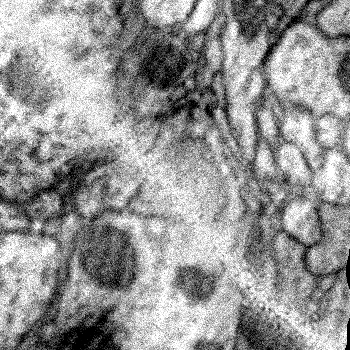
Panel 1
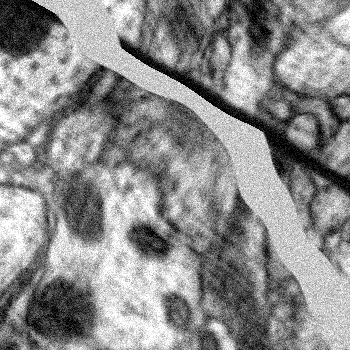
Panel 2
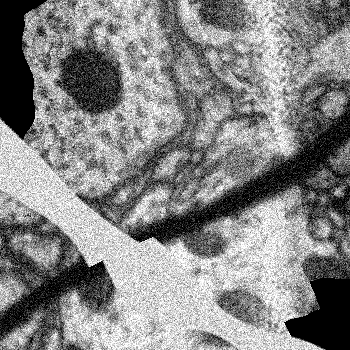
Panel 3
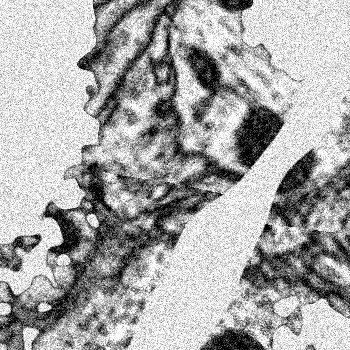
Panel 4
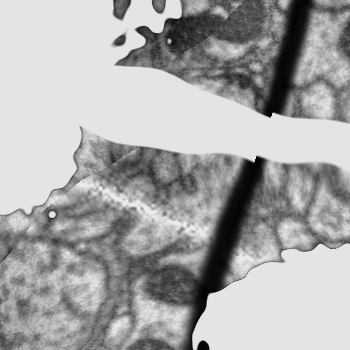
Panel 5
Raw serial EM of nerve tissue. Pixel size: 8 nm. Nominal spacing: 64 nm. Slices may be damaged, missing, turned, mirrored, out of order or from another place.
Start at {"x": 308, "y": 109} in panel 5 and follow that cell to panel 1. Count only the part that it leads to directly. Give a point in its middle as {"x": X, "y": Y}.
{"x": 329, "y": 129}

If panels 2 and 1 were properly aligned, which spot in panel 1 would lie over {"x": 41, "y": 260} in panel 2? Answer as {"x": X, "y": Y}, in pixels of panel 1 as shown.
{"x": 50, "y": 312}

